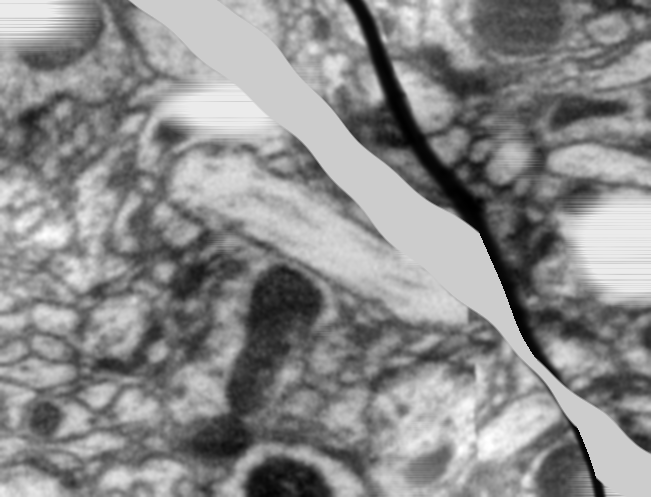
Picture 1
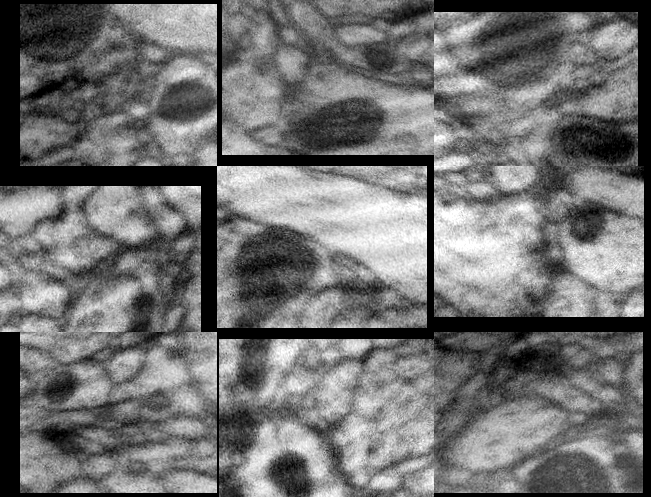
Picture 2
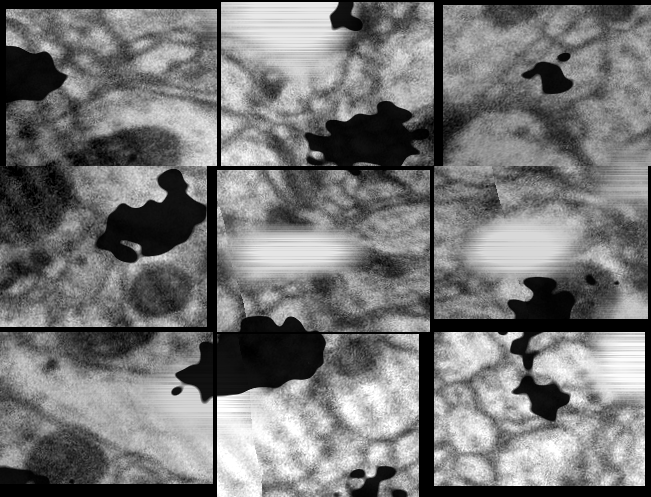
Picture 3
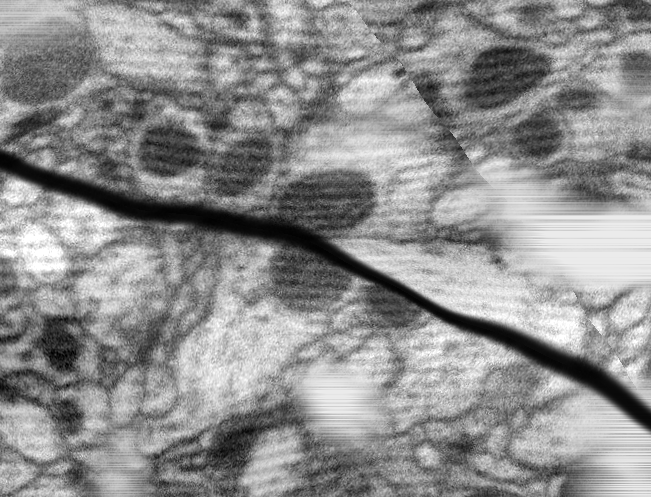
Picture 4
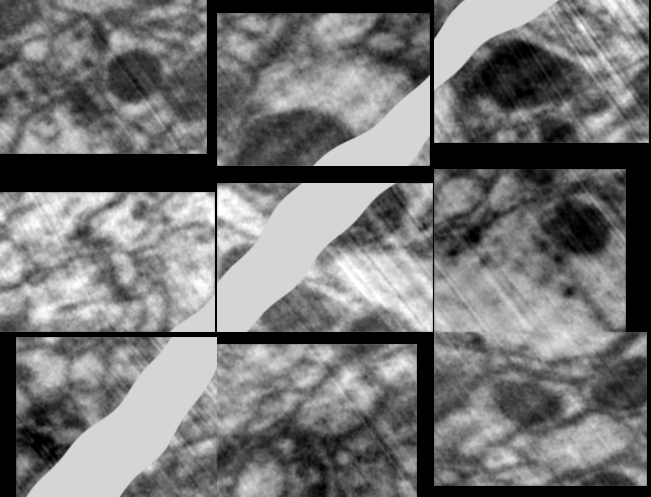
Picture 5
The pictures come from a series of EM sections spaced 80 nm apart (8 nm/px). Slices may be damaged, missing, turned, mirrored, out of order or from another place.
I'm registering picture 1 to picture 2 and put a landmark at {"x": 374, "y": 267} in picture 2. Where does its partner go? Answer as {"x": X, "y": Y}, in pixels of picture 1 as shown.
{"x": 384, "y": 309}

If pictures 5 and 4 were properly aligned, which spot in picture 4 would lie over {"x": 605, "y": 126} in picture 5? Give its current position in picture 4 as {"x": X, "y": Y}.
{"x": 587, "y": 119}

